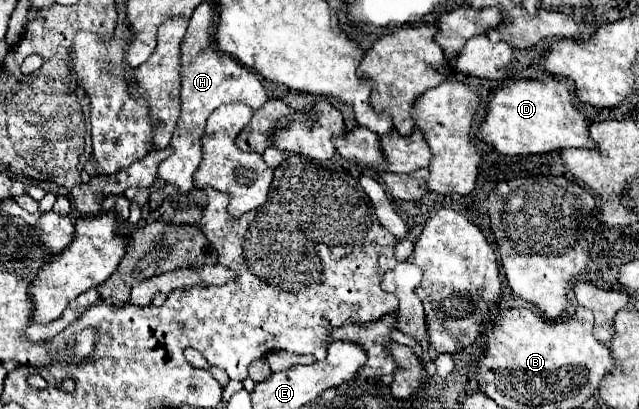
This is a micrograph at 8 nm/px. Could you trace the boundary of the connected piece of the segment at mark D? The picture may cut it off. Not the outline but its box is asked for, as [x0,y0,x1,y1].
[476,79,594,155]

